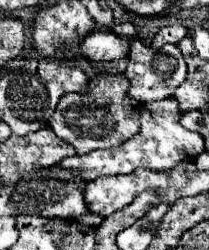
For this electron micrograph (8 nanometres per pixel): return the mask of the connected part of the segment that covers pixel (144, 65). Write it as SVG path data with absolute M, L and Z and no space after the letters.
M134 44L128 56L126 78L130 80L128 96L138 102L156 102L164 98L172 98L174 90L186 80L186 64L180 48L176 44L164 44L160 50L154 50L146 44Z

